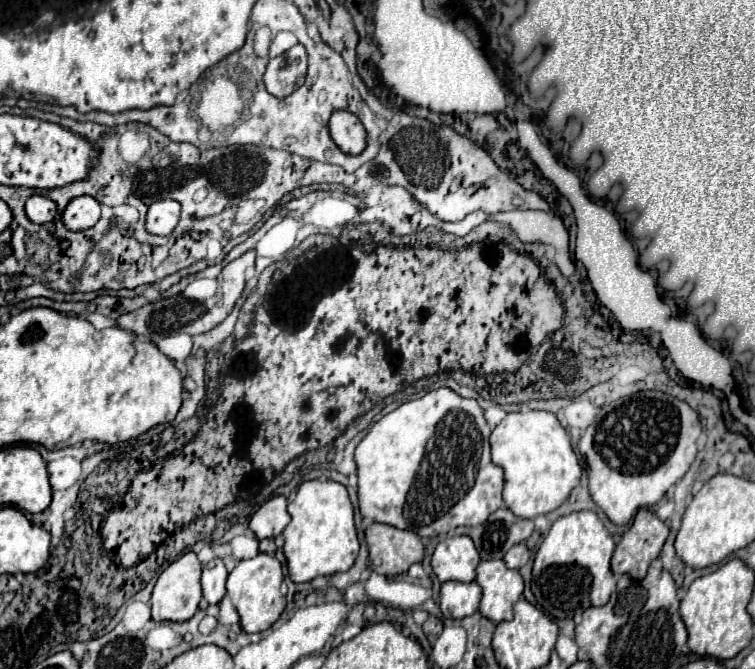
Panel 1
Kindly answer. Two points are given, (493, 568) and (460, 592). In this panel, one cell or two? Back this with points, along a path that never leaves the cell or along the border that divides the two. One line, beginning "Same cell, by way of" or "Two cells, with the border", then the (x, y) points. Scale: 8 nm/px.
Two cells, with the border (475, 580), (476, 583), (478, 583), (478, 585), (482, 587), (482, 598), (480, 601), (479, 612)

